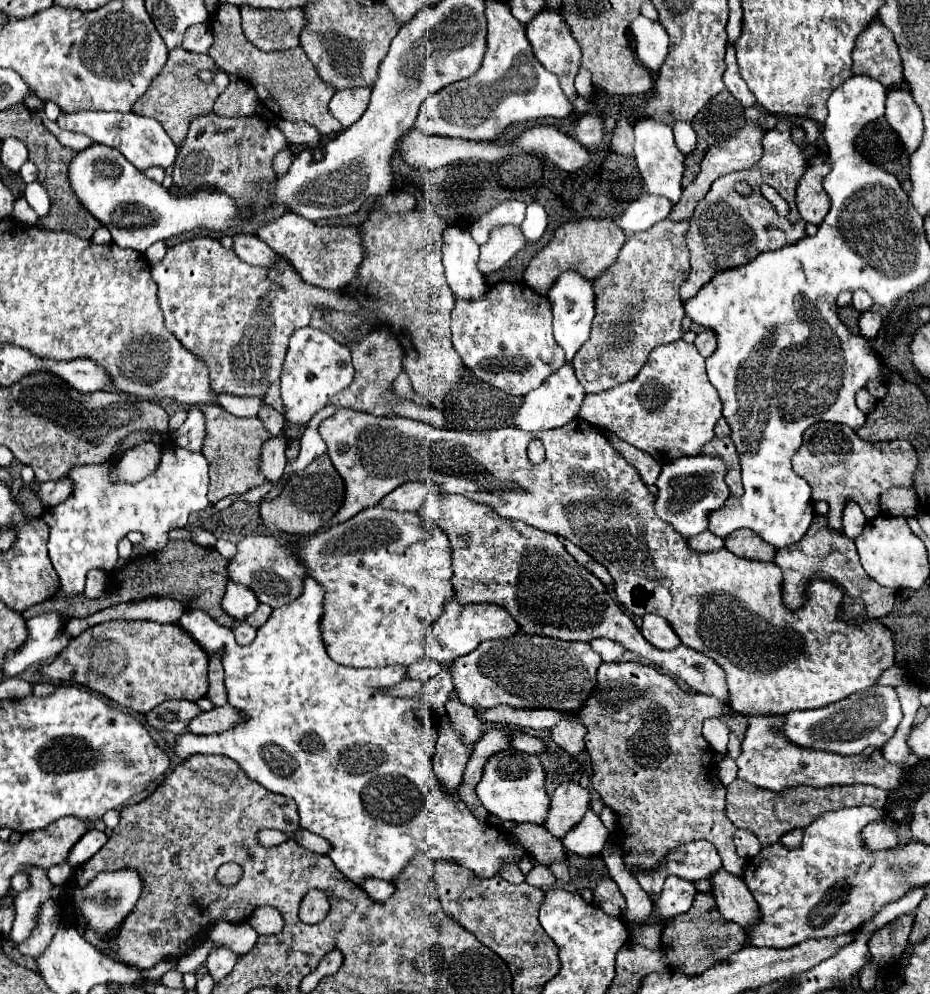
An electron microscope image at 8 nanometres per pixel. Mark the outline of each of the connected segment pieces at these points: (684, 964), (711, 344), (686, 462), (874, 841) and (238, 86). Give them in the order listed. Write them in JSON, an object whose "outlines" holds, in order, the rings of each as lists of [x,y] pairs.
{"outlines":[[[[698,894],[692,908],[686,914],[678,914],[670,918],[670,922],[662,930],[662,952],[668,958],[668,966],[676,972],[684,972],[688,976],[698,976],[708,968],[720,964],[724,954],[738,952],[746,944],[746,934],[734,922],[724,920],[716,910],[716,900],[712,894]]],[[[710,330],[698,332],[698,334],[696,334],[696,340],[694,340],[694,346],[698,348],[698,352],[700,352],[704,358],[708,358],[708,356],[716,350],[716,336],[714,336],[714,332],[710,332]]],[[[694,456],[694,458],[678,458],[662,468],[662,474],[656,482],[658,500],[656,512],[662,520],[670,522],[682,536],[694,536],[704,532],[710,524],[710,514],[724,506],[730,496],[730,488],[724,482],[728,468],[720,456]]],[[[874,820],[874,822],[866,824],[862,830],[862,838],[864,838],[866,848],[872,848],[872,850],[894,848],[898,844],[896,830],[892,828],[892,824],[888,820]]],[[[244,80],[230,82],[224,94],[214,104],[216,116],[248,116],[254,114],[258,106],[258,96],[250,84]]]]}

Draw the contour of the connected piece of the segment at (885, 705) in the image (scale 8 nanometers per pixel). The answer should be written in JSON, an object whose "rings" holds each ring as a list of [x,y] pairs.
{"rings":[[[874,686],[866,692],[834,702],[818,710],[794,710],[784,714],[782,734],[792,744],[812,750],[826,750],[840,756],[856,756],[864,748],[874,746],[882,748],[896,732],[896,726],[902,722],[902,710],[896,692],[890,686]]]}

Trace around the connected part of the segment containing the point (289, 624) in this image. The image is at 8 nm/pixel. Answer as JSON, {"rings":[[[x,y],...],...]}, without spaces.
{"rings":[[[306,578],[304,580],[304,592],[298,600],[290,602],[288,606],[276,608],[272,612],[272,616],[268,618],[268,622],[258,630],[256,640],[250,646],[238,646],[232,630],[220,626],[218,622],[214,622],[210,616],[206,616],[206,612],[202,610],[188,610],[184,612],[182,620],[178,622],[182,628],[186,628],[190,632],[190,636],[194,636],[194,640],[198,640],[198,644],[202,644],[202,648],[206,648],[208,654],[224,650],[222,656],[222,664],[224,664],[224,672],[226,672],[226,690],[228,690],[228,704],[232,704],[238,710],[246,710],[246,720],[242,724],[238,724],[236,728],[232,728],[230,732],[222,732],[218,736],[196,736],[196,734],[182,734],[178,736],[178,744],[174,746],[174,752],[182,758],[186,756],[194,756],[194,754],[220,754],[220,756],[228,756],[232,760],[236,760],[240,764],[240,768],[256,782],[260,782],[264,788],[268,788],[270,792],[282,794],[282,796],[292,796],[294,802],[298,804],[300,810],[300,824],[302,828],[326,838],[332,844],[332,850],[328,852],[328,856],[332,858],[332,862],[336,864],[336,868],[354,884],[362,886],[368,878],[376,878],[376,880],[386,880],[386,882],[396,882],[398,876],[402,874],[402,870],[412,862],[412,858],[416,854],[428,854],[432,860],[450,860],[458,866],[464,866],[468,870],[472,870],[476,876],[480,878],[492,878],[496,876],[502,866],[506,864],[520,864],[524,850],[518,848],[514,842],[510,842],[508,834],[504,834],[502,830],[496,832],[494,826],[488,826],[486,822],[478,820],[466,806],[462,806],[460,800],[452,800],[450,796],[446,798],[442,792],[440,782],[434,776],[432,770],[432,756],[434,756],[434,744],[436,744],[436,726],[432,724],[430,718],[430,710],[420,704],[414,698],[392,698],[392,696],[384,696],[378,692],[380,686],[394,686],[400,680],[406,678],[406,668],[394,668],[394,666],[384,666],[384,668],[352,668],[352,666],[340,666],[336,664],[328,654],[326,654],[326,644],[322,640],[322,630],[320,630],[320,622],[322,622],[322,614],[324,614],[324,594],[326,590],[322,588],[320,582],[316,582],[314,578]]]}

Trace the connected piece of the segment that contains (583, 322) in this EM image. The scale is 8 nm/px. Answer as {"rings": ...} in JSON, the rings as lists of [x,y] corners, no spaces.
{"rings":[[[564,272],[550,288],[548,300],[552,304],[552,314],[554,314],[554,338],[564,348],[566,360],[572,362],[576,350],[586,342],[586,338],[590,334],[590,324],[594,318],[592,282],[582,278],[578,272]]]}

